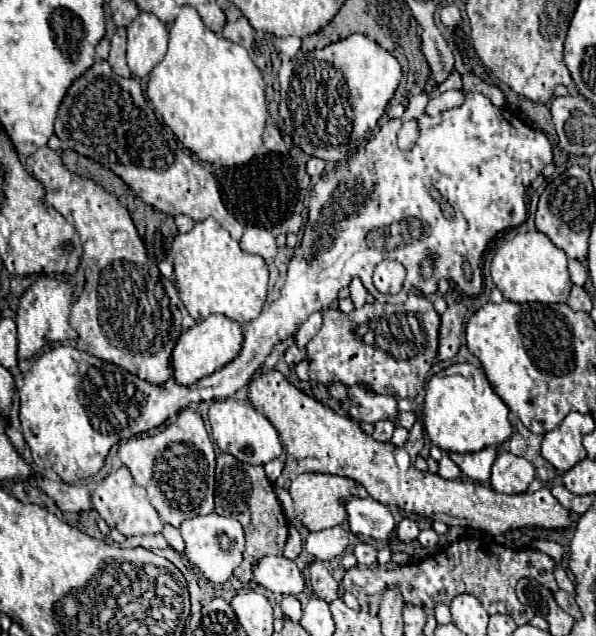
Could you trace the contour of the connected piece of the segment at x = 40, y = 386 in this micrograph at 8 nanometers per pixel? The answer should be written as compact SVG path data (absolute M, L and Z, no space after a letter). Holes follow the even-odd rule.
M465 93L463 105L459 105L457 109L447 109L437 117L427 117L423 113L427 97L425 95L421 97L423 99L411 99L419 101L419 105L411 103L407 113L407 117L415 117L419 121L419 141L415 143L413 149L401 151L397 147L397 131L403 119L407 119L403 115L381 125L365 149L359 147L347 161L341 161L335 169L327 171L319 183L315 183L309 201L309 221L305 225L301 245L299 249L295 249L289 261L289 271L285 285L281 289L281 297L275 303L271 303L267 311L261 311L257 319L243 325L241 351L225 367L221 367L209 377L199 379L189 387L177 385L173 379L165 381L165 385L153 385L113 363L101 361L73 347L55 347L43 353L25 375L23 387L17 391L21 399L19 411L21 429L27 445L31 447L35 469L51 469L59 479L67 483L87 479L103 467L109 449L121 439L129 439L133 435L159 427L169 417L177 415L183 407L189 407L193 403L221 401L235 395L259 371L261 363L273 351L275 343L293 335L311 313L329 309L329 305L337 299L339 289L347 287L353 277L359 277L365 289L379 303L403 303L411 289L419 289L425 295L431 295L437 291L439 279L453 281L455 287L465 297L477 297L483 291L481 275L483 251L497 233L519 227L527 219L525 207L527 185L531 185L531 181L537 179L543 167L551 163L553 159L551 145L541 131L535 131L521 121L517 131L515 117L507 109L495 107L481 93ZM435 197L447 201L447 205L453 207L451 217L445 215L441 203ZM429 255L435 255L433 275L425 281L421 279L419 269L423 259ZM383 259L395 259L407 271L405 285L399 295L385 297L375 289L371 281L375 265L379 265Z

